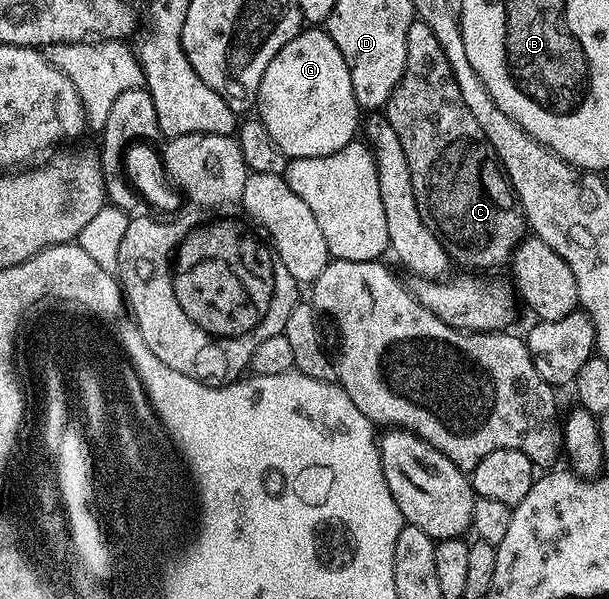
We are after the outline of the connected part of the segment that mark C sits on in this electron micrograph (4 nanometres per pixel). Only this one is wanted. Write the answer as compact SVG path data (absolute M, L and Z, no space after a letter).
M414 20L407 31L407 63L405 74L383 106L383 116L395 127L403 155L407 155L407 167L411 167L411 187L415 191L415 203L431 231L441 240L441 246L449 252L454 262L474 265L477 271L493 271L496 265L510 260L517 244L527 236L527 222L521 203L513 192L501 161L495 155L487 135L475 123L475 115L467 111L463 95L459 95L459 83L455 83L451 63L435 39L435 31L427 23Z

